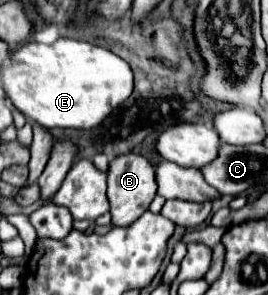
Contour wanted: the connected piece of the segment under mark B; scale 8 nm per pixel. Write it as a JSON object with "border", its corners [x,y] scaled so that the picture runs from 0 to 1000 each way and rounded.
{"border":[[[455,522],[425,549],[410,549],[403,576],[403,685],[410,685],[410,725],[425,766],[485,766],[507,753],[560,698],[567,671],[582,664],[582,624],[575,624],[575,563],[515,522]]]}

